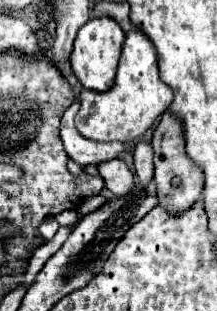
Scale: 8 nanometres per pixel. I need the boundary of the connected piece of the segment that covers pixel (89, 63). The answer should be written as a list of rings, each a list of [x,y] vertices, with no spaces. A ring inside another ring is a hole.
[[[95,18],[79,28],[73,44],[73,52],[71,52],[71,68],[85,90],[107,92],[113,86],[123,40],[125,40],[125,32],[111,18]]]

